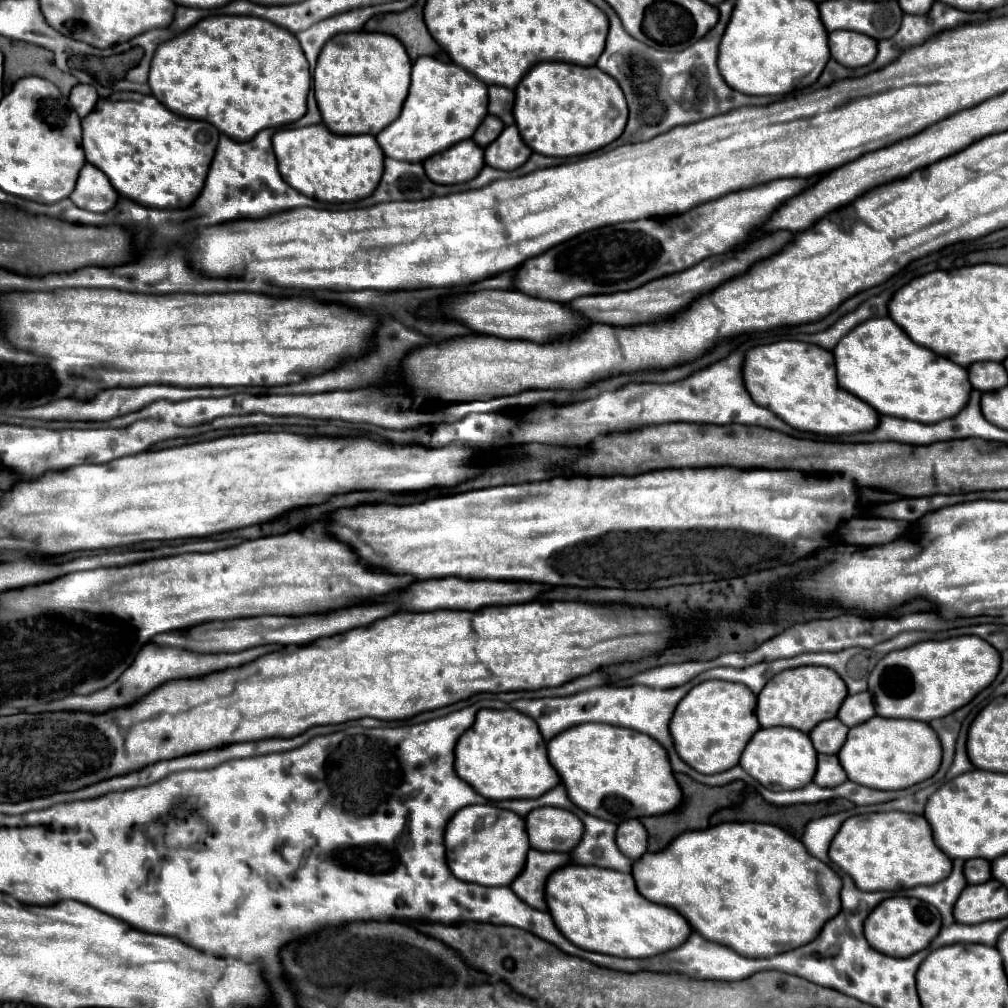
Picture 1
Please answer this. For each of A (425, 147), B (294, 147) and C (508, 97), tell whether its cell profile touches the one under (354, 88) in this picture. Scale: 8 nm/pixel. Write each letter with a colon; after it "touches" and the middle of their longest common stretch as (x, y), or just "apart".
A: touches (402, 103)
B: touches (346, 135)
C: apart

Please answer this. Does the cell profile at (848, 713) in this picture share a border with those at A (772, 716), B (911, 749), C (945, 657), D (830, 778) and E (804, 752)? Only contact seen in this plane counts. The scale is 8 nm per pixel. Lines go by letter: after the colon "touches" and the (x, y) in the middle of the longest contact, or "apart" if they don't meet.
A: touches (840, 705)
B: touches (863, 722)
C: touches (872, 701)
D: apart
E: apart

